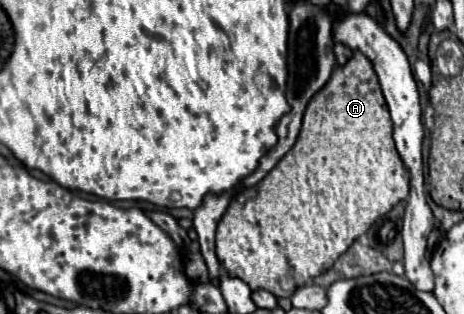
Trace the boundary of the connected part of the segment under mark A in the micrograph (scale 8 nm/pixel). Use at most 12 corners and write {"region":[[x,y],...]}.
{"region":[[356,50],[230,202],[216,256],[290,298],[407,199]]}

